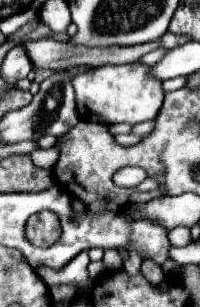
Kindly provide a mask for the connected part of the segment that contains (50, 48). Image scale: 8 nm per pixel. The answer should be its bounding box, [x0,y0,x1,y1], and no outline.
[26,39,160,69]

